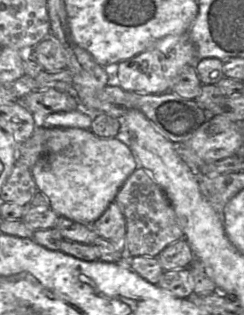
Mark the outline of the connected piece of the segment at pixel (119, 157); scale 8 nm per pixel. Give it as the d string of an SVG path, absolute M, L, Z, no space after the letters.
M46 128L45 154L32 167L37 190L49 200L50 208L74 222L92 225L137 168L130 148L114 138L100 138L90 130Z

